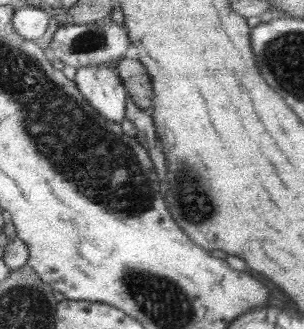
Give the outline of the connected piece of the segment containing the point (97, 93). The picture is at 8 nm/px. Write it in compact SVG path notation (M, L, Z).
M107 62L103 64L91 64L80 68L77 72L76 79L79 88L89 99L89 102L109 120L123 124L127 120L129 110L129 90L126 83L118 73L117 67L111 67Z

